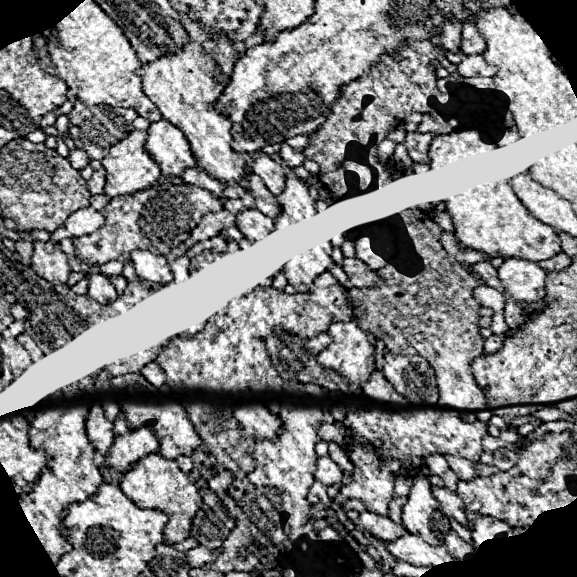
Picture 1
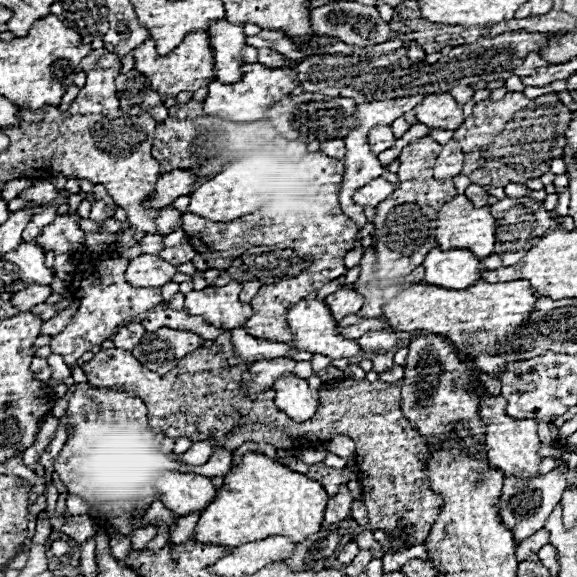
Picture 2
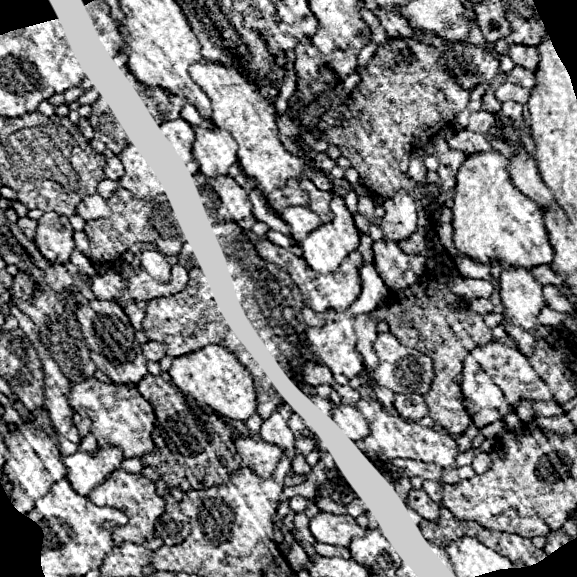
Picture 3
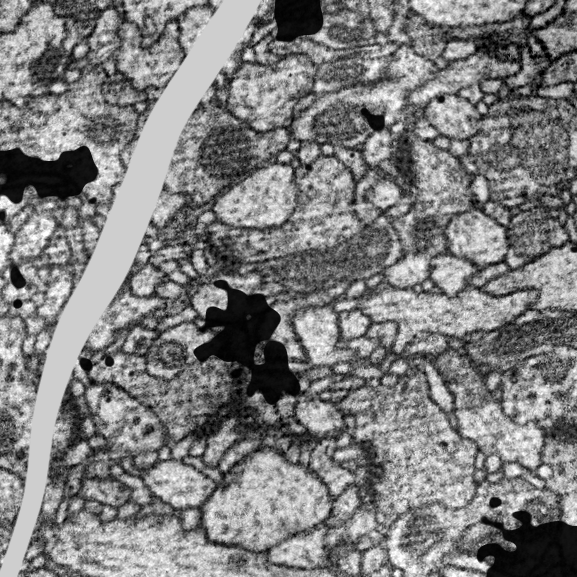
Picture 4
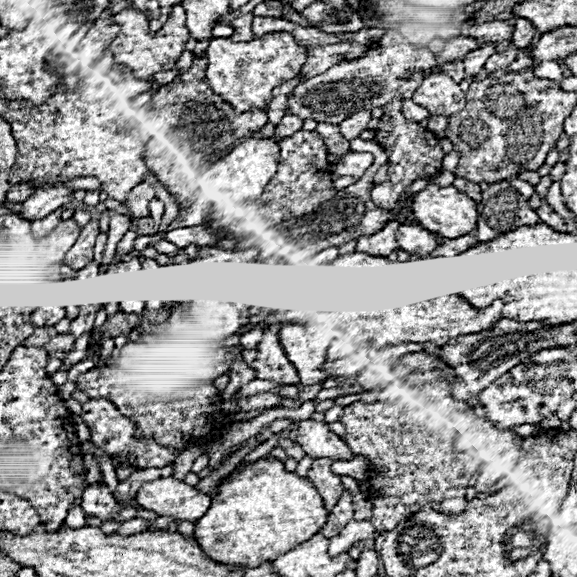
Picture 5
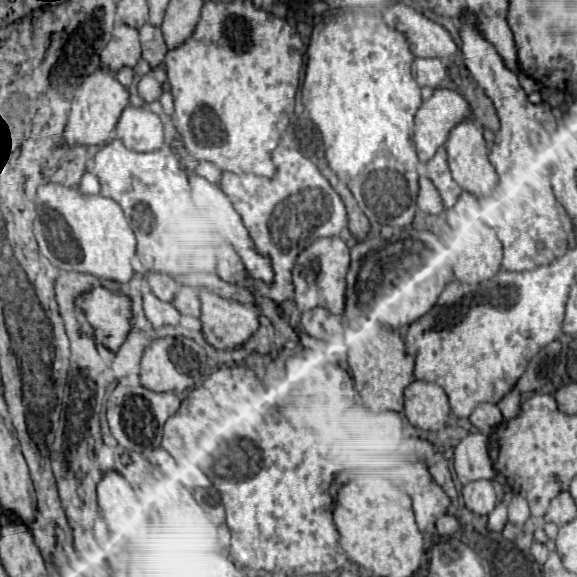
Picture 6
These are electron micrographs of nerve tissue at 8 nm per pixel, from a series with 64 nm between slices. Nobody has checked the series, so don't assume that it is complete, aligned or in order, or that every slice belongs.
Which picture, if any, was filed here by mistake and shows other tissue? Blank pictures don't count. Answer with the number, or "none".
6

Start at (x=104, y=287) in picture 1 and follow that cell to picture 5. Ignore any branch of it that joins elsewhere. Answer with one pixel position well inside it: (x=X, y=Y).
(x=351, y=128)

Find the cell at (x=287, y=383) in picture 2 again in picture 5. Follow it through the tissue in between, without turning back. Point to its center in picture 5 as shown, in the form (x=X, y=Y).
(x=314, y=438)

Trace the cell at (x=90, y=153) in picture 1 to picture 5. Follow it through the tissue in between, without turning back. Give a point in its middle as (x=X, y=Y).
(x=503, y=209)

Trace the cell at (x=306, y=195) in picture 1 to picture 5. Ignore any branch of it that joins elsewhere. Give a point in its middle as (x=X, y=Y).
(x=306, y=346)

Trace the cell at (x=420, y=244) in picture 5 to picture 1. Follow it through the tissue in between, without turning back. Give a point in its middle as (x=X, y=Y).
(x=172, y=149)

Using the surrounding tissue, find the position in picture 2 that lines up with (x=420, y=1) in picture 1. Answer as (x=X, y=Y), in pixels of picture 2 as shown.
(x=453, y=561)

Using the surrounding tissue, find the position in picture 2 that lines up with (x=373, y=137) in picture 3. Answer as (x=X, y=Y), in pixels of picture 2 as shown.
(x=383, y=414)

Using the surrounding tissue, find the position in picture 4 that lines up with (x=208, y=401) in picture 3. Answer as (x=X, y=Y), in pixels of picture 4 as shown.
(x=241, y=181)

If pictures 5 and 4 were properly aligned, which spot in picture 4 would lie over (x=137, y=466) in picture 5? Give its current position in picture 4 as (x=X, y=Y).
(x=138, y=448)

